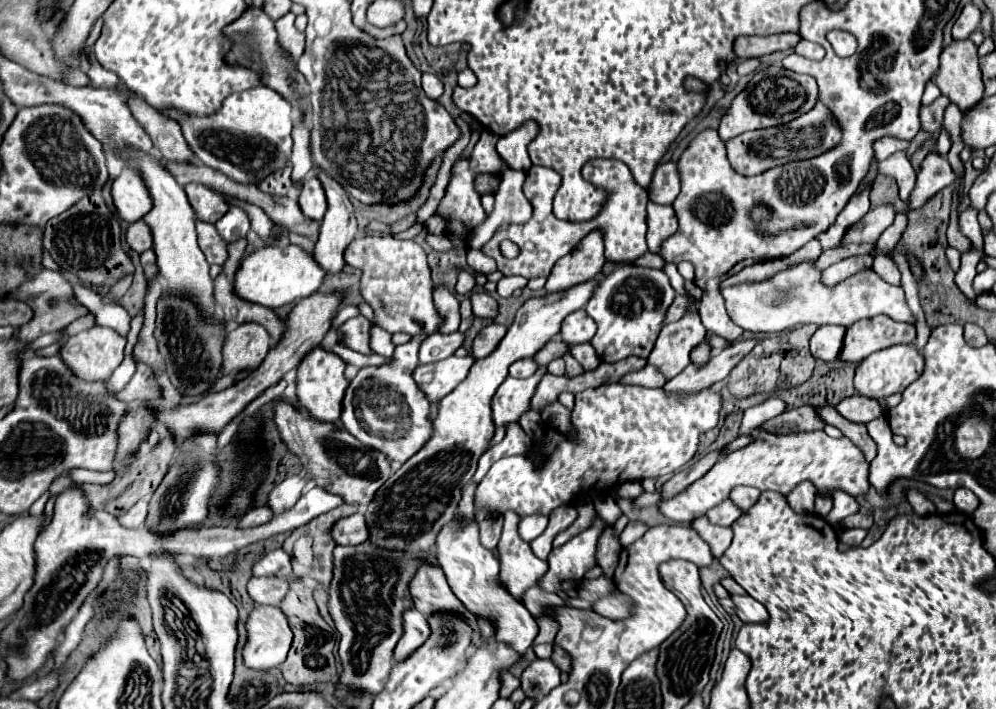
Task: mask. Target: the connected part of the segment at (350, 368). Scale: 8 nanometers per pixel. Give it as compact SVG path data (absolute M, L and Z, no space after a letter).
M336 343L330 348L330 350L339 355L345 361L346 369L344 374L348 383L350 383L353 377L355 377L359 369L368 366L379 366L385 363L385 357L381 355L363 355L349 349L341 343Z

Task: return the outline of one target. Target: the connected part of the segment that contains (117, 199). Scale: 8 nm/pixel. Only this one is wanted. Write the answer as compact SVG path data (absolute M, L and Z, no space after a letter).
M125 167L123 173L113 181L111 185L113 205L117 209L117 215L127 221L139 221L145 211L151 207L149 193L145 191L145 185L141 183L141 177L131 167Z

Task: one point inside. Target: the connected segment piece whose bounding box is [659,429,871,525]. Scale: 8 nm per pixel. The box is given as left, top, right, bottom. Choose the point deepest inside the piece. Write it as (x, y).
(778, 462)

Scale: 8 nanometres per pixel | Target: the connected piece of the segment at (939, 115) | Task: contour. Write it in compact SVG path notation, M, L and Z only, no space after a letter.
M943 95L935 99L931 105L921 105L921 111L919 111L921 131L929 131L929 133L937 131L943 123L943 111L947 105L949 105L949 99Z

